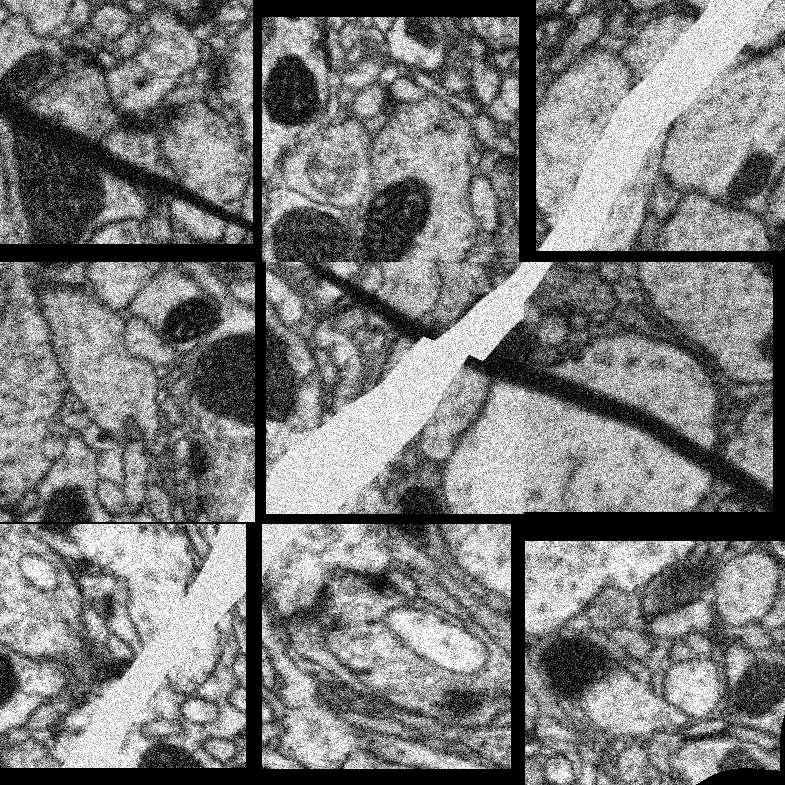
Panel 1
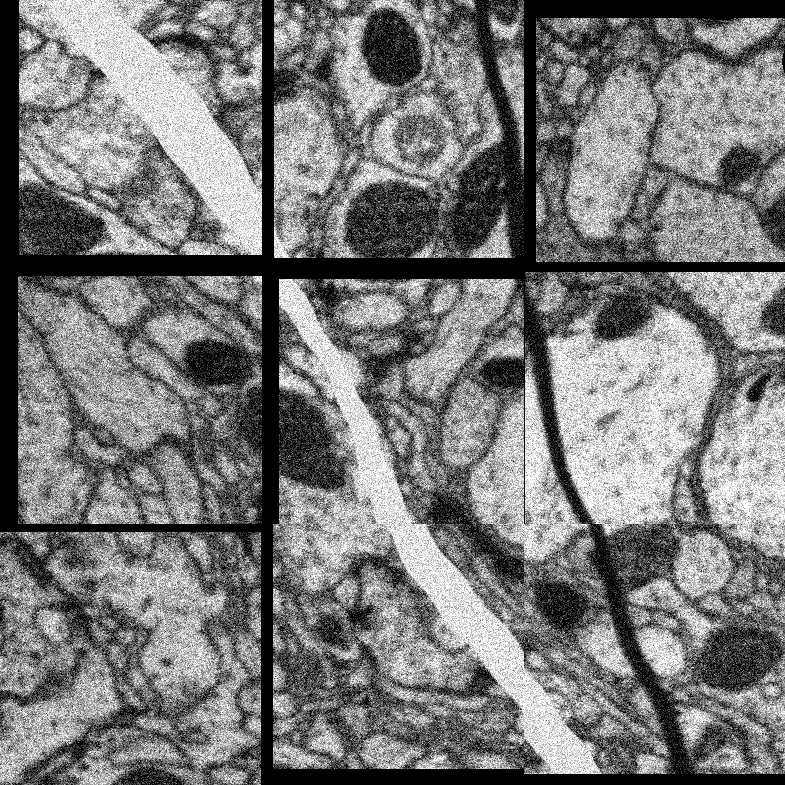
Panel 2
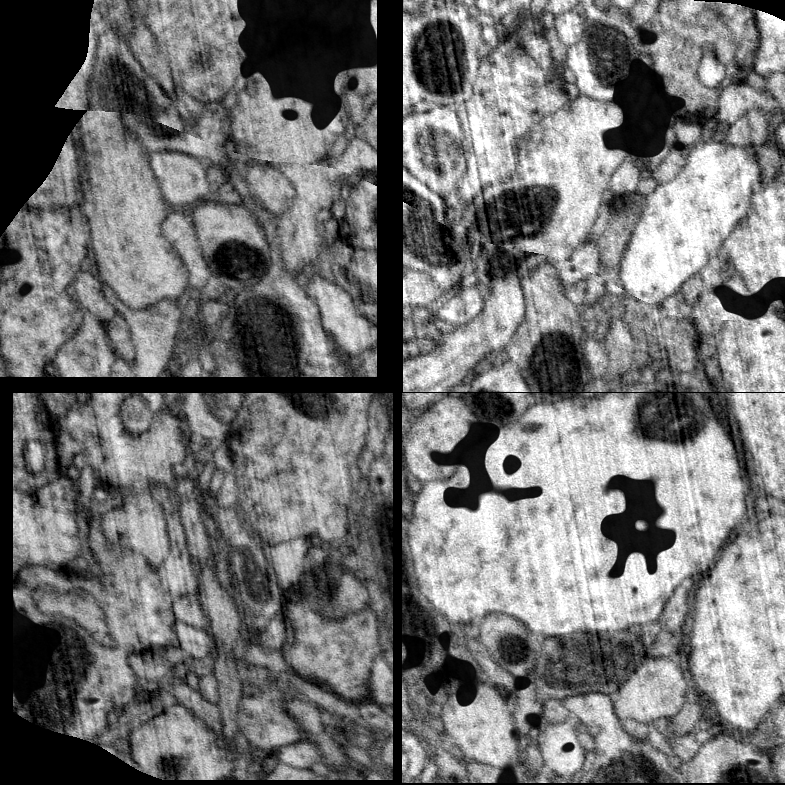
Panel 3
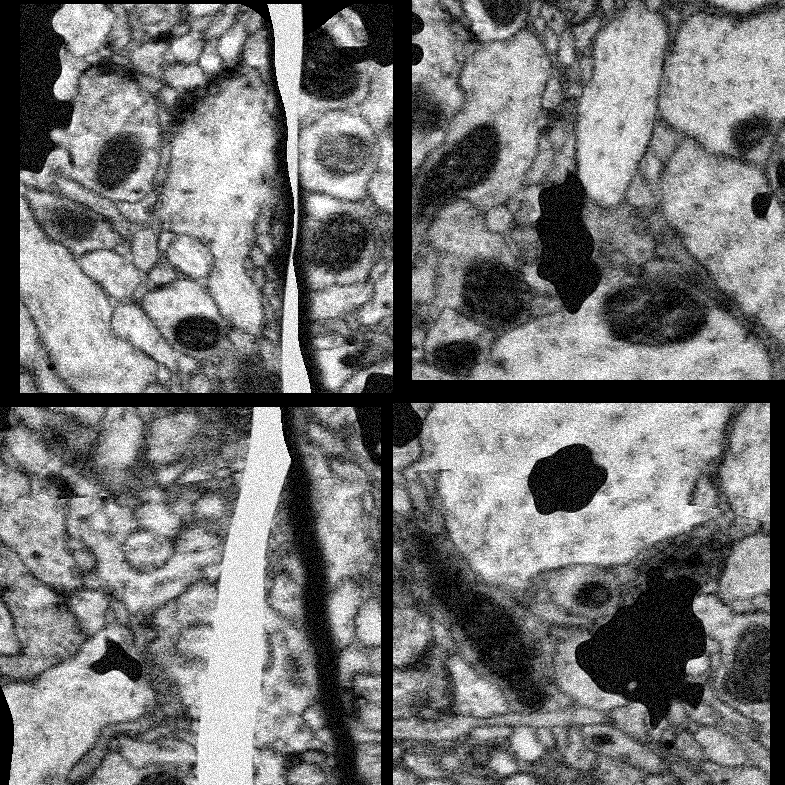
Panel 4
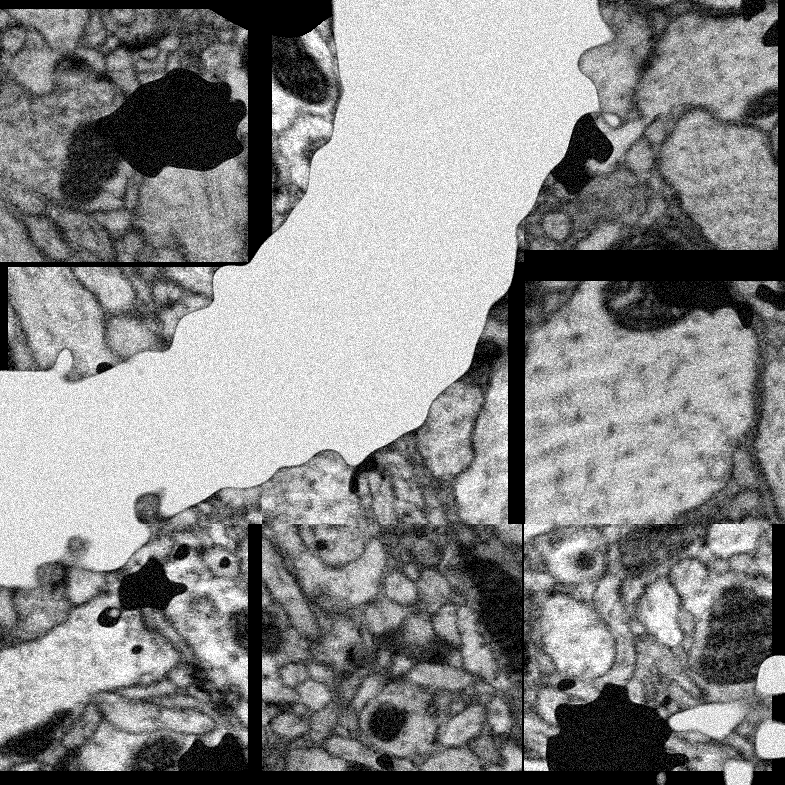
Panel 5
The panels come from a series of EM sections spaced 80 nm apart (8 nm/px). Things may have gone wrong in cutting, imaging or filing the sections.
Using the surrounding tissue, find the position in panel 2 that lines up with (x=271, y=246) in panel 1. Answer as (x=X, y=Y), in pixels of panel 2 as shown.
(x=338, y=230)

